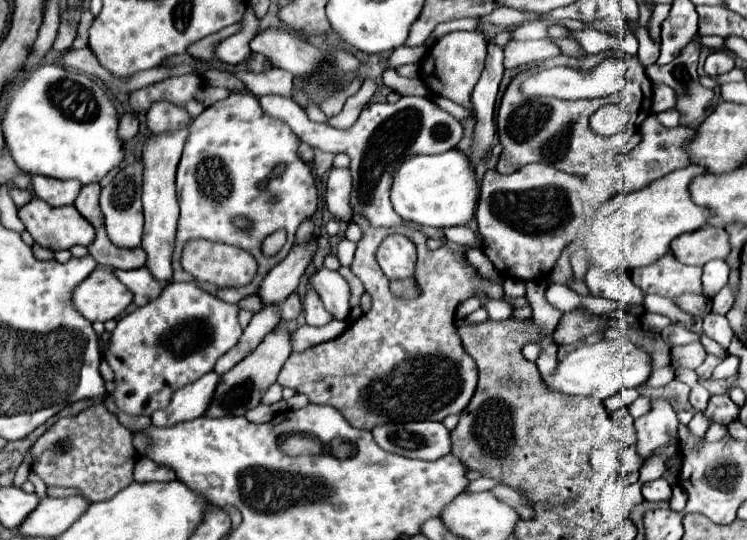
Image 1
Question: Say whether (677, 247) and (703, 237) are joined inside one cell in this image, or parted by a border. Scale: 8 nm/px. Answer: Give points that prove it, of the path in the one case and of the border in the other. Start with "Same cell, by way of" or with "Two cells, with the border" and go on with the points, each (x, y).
Same cell, by way of (690, 244)

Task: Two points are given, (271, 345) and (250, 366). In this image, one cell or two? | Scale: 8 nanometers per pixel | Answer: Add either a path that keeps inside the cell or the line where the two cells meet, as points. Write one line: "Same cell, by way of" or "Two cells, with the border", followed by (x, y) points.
Same cell, by way of (259, 354)

